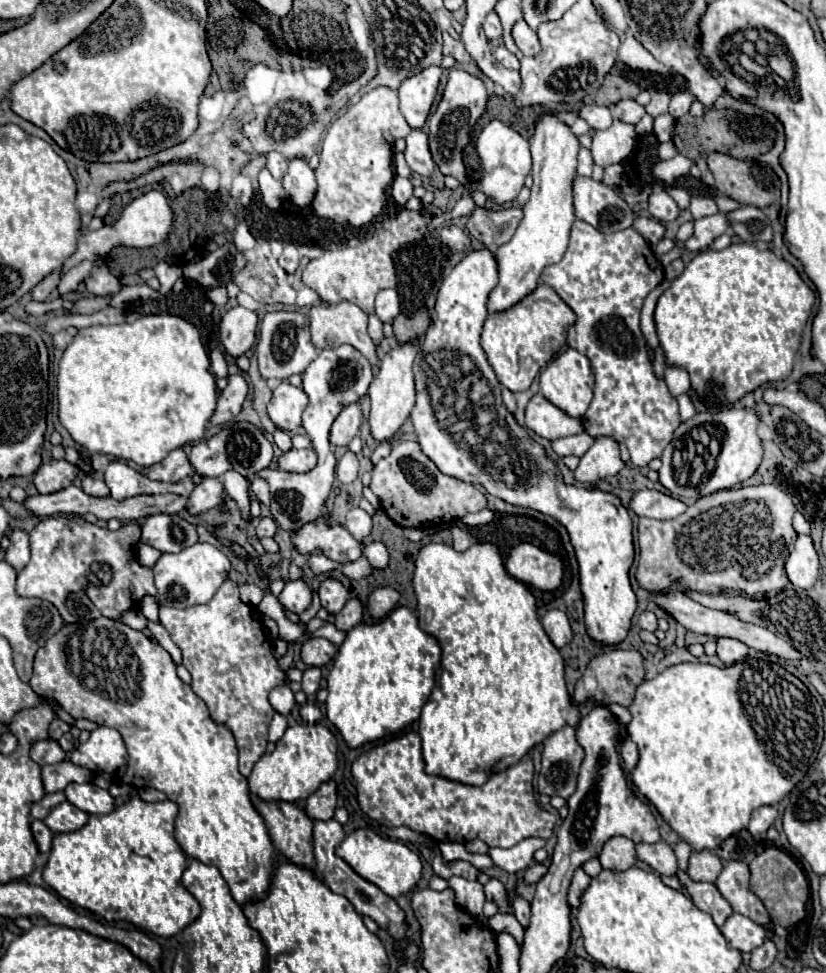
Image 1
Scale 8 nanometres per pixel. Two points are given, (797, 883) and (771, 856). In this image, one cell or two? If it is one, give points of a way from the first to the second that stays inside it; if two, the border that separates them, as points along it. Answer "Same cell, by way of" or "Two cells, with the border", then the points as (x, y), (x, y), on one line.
Same cell, by way of (781, 874)

